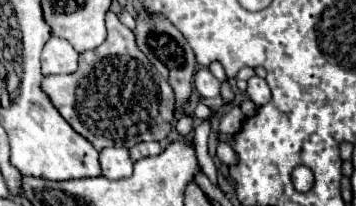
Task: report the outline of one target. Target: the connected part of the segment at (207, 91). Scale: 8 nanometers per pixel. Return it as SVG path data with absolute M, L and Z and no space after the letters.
M199 69L195 73L195 89L201 97L217 97L219 95L219 81L211 75L209 69Z

